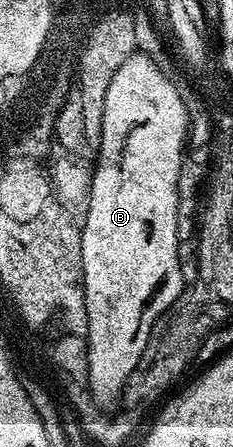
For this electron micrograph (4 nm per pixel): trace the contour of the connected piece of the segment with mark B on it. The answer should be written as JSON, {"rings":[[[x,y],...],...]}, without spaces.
{"rings":[[[146,52],[129,54],[116,68],[116,76],[112,76],[112,84],[108,84],[108,92],[104,96],[104,120],[102,121],[102,139],[96,155],[96,163],[93,167],[91,180],[91,198],[89,207],[85,211],[84,221],[81,223],[83,246],[83,292],[85,294],[87,308],[87,334],[85,336],[87,346],[87,383],[90,394],[102,408],[107,408],[123,397],[123,390],[127,383],[131,381],[136,371],[143,365],[146,345],[150,342],[152,324],[156,324],[158,317],[165,312],[168,307],[182,294],[184,283],[182,281],[181,261],[178,259],[177,238],[177,208],[178,208],[178,181],[184,155],[188,150],[188,127],[190,125],[190,115],[186,112],[186,105],[182,99],[181,89],[166,79],[166,70],[157,67],[153,57]]]}

